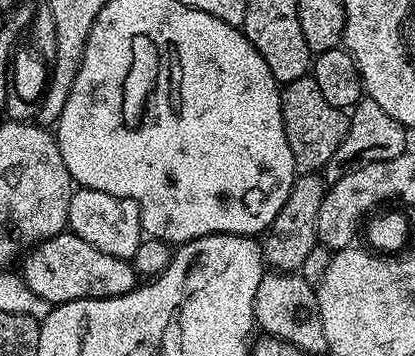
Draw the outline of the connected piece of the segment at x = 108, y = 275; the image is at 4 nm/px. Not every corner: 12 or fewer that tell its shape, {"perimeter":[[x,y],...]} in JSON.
{"perimeter":[[70,230],[27,249],[25,288],[49,306],[125,296],[129,261]]}

